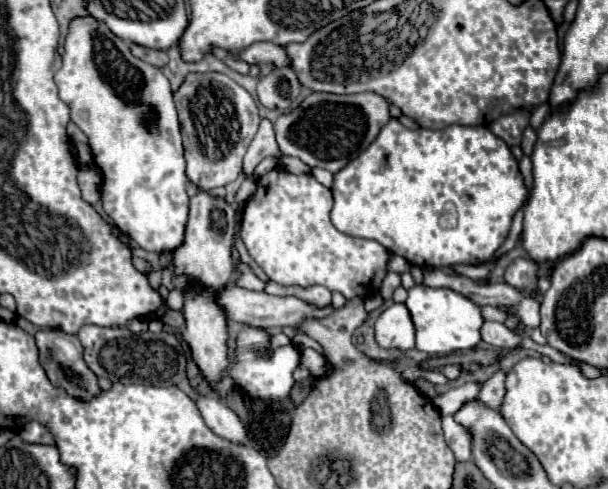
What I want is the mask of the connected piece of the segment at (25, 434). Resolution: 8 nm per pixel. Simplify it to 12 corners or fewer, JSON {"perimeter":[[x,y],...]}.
{"perimeter":[[28,422],[20,436],[32,444],[54,444],[50,430],[40,422]]}

